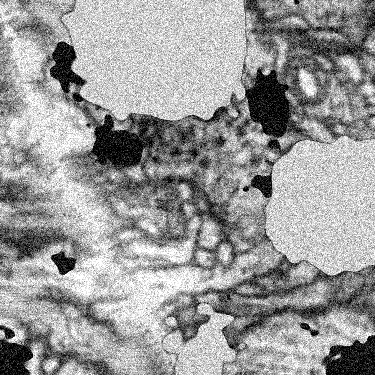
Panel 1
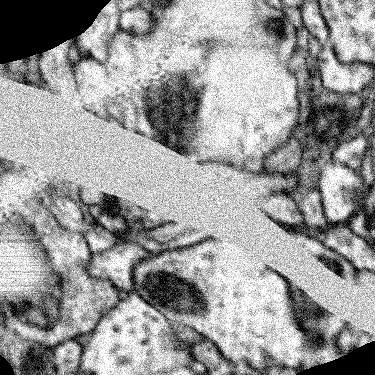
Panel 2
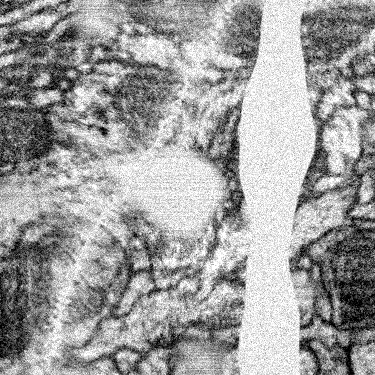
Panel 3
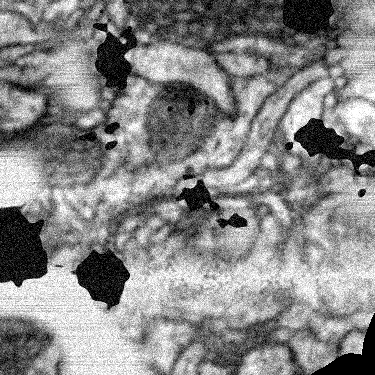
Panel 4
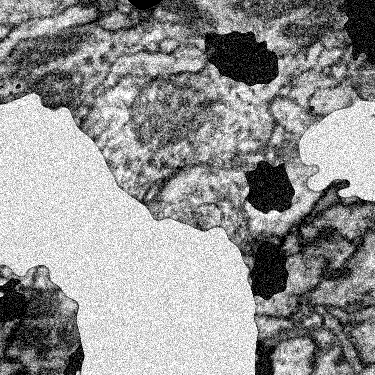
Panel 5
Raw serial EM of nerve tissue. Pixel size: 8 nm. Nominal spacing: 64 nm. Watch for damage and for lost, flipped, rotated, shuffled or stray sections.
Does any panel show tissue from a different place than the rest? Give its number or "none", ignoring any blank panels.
2

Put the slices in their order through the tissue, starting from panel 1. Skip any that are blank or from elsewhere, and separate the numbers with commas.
1, 5, 3, 4

